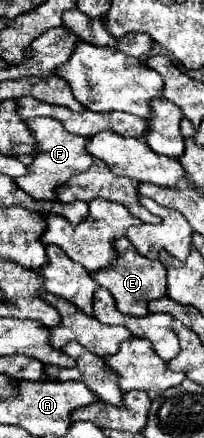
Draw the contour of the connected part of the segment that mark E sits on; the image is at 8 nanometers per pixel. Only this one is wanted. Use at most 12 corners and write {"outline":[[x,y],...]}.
{"outline":[[114,241],[114,265],[92,273],[120,313],[144,317],[166,295],[166,269]]}

